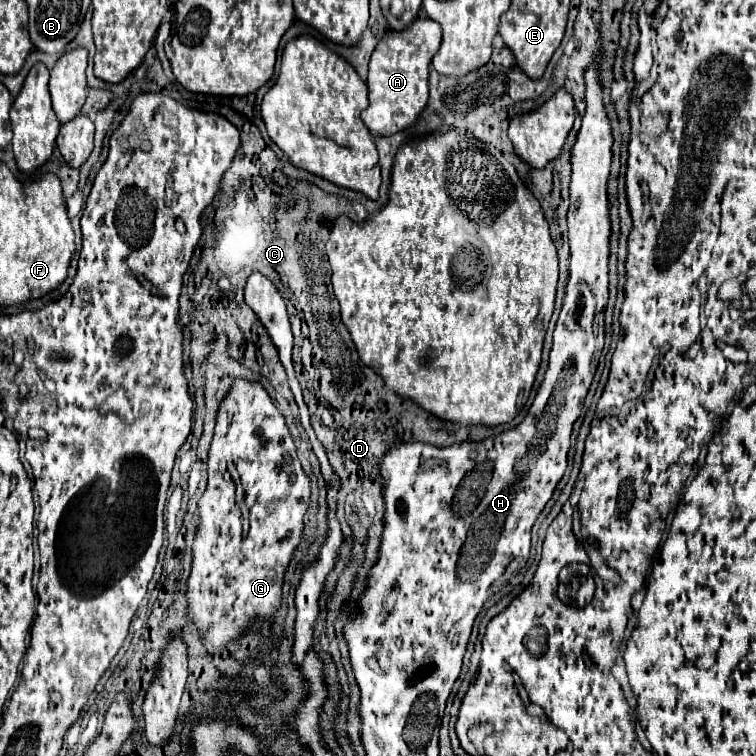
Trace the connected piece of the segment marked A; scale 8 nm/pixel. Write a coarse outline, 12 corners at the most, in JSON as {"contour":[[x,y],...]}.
{"contour":[[441,25],[387,31],[369,61],[371,133],[409,127],[427,103]]}

